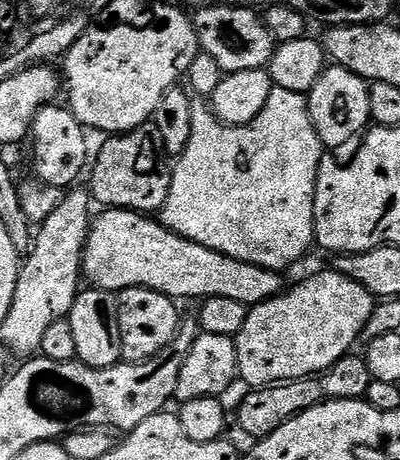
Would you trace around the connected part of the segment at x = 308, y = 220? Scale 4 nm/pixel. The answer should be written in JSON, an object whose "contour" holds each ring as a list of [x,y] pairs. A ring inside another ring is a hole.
{"contour":[[[274,87],[271,98],[267,102],[267,106],[263,106],[261,113],[249,124],[244,124],[238,128],[232,128],[229,124],[224,124],[222,120],[218,120],[208,103],[194,103],[191,110],[191,142],[187,142],[187,150],[176,161],[173,168],[171,190],[167,194],[167,202],[161,207],[159,213],[160,223],[164,224],[175,234],[179,234],[191,242],[199,242],[203,246],[207,246],[216,252],[221,252],[225,256],[239,258],[243,262],[251,262],[260,268],[270,268],[273,272],[281,272],[286,270],[285,268],[291,267],[296,260],[303,259],[308,254],[309,247],[311,249],[314,247],[313,211],[315,210],[317,171],[322,159],[323,145],[309,113],[309,102],[306,93]]]}

